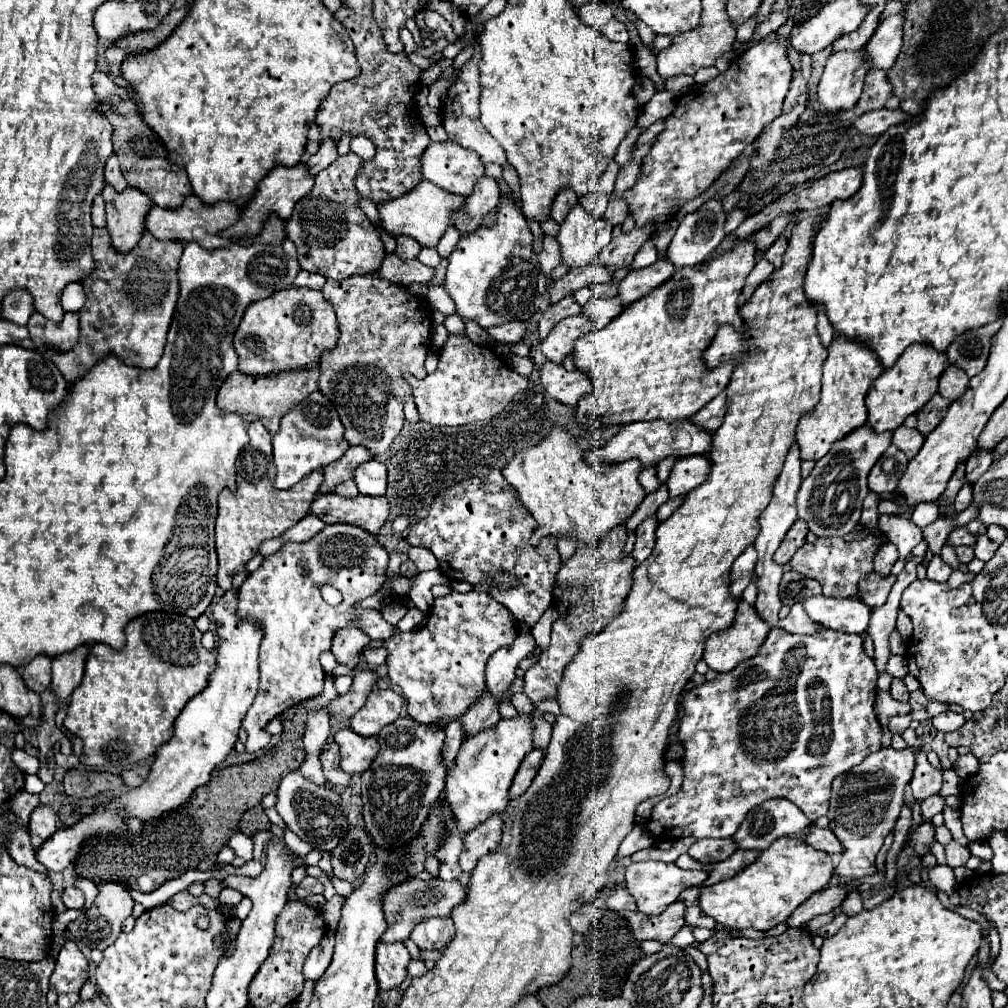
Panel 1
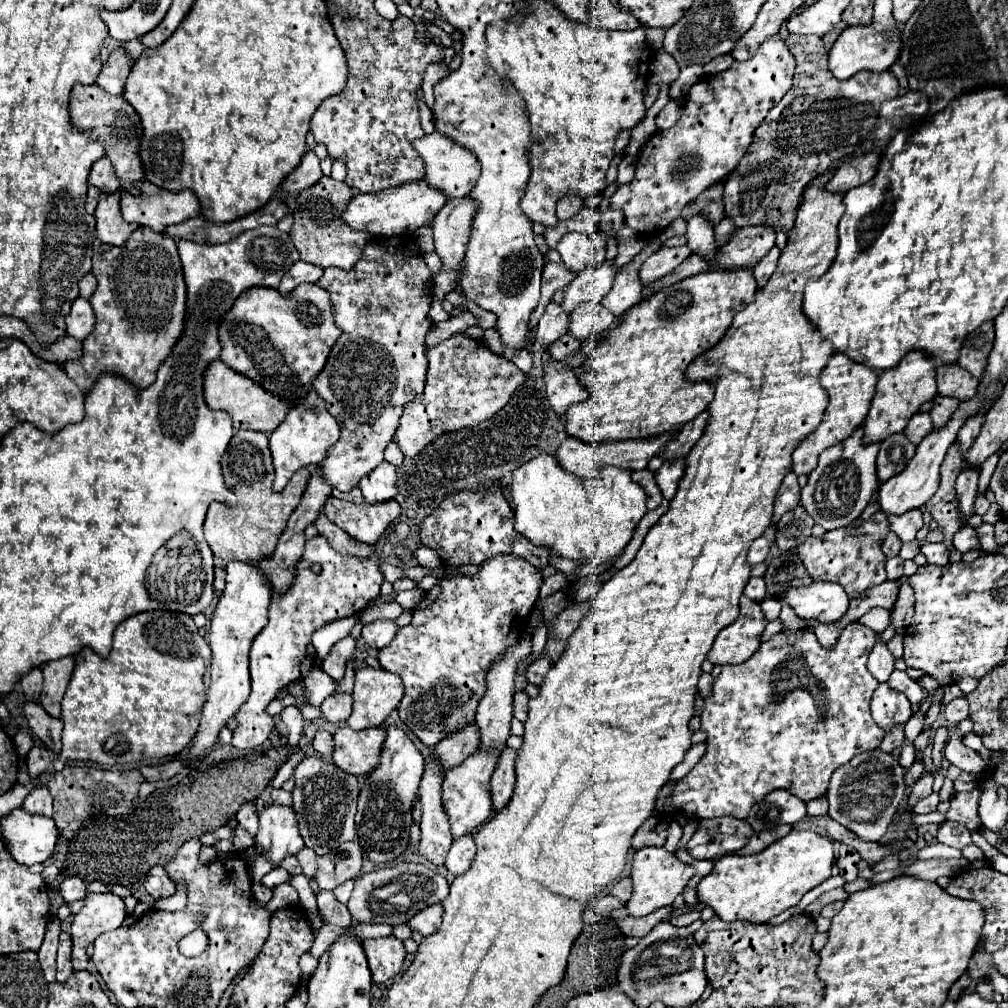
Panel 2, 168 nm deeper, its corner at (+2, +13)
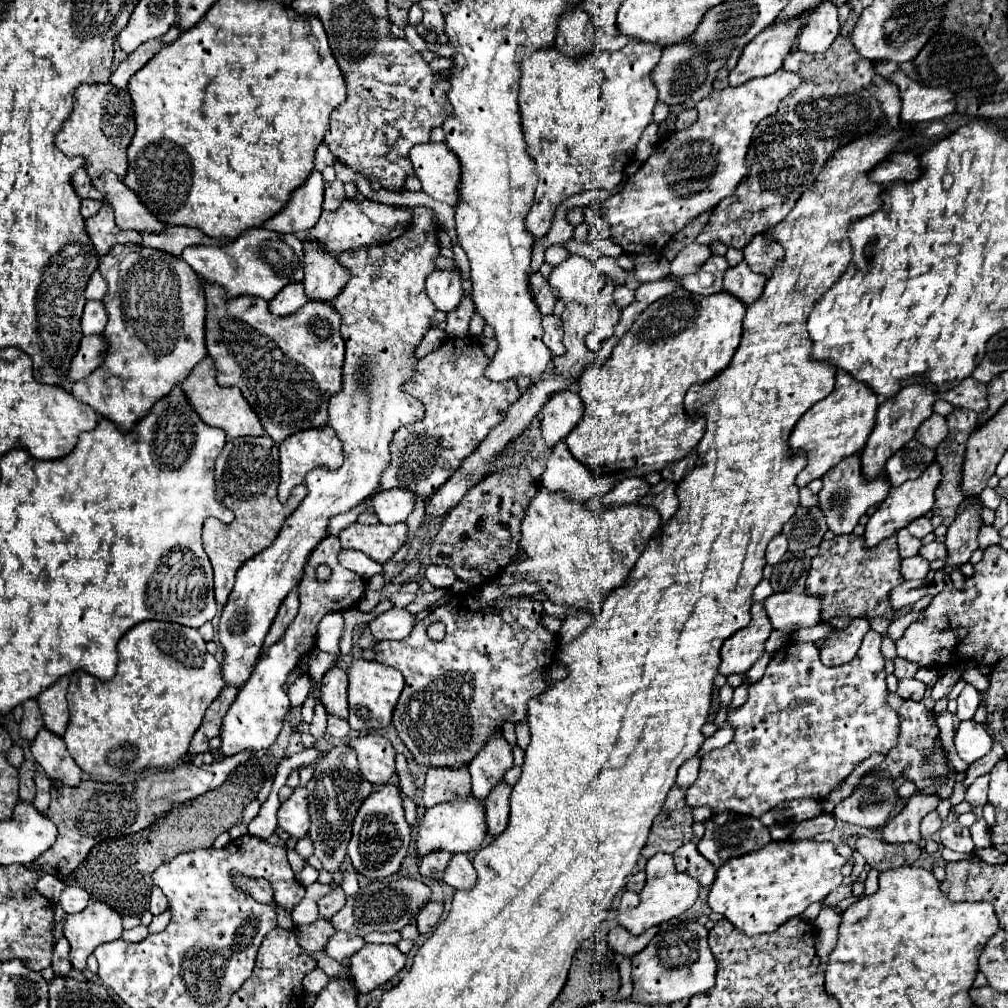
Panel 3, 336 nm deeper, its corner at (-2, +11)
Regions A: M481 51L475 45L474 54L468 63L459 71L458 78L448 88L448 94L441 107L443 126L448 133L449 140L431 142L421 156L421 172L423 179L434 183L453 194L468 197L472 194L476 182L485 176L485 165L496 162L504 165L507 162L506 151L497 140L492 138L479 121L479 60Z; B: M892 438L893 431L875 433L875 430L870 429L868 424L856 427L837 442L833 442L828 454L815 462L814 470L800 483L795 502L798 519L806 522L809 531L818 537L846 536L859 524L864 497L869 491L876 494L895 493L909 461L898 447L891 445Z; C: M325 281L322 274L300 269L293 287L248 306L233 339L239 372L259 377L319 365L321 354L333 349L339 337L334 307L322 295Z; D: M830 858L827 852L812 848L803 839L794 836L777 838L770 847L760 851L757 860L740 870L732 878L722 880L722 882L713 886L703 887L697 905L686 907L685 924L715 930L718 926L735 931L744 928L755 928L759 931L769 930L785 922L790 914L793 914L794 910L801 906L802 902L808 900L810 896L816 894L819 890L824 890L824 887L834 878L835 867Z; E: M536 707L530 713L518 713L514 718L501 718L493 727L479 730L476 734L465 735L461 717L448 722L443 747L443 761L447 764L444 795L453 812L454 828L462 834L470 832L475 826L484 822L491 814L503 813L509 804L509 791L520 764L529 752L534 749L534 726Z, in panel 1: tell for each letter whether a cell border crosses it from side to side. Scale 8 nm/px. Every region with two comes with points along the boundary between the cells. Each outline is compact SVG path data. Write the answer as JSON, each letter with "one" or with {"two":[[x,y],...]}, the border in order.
{"A":{"two":[[449,140],[471,149],[485,164]]},"B":{"two":[[890,444],[867,473],[866,485],[869,490]]},"C":{"two":[[293,287],[305,286],[321,291]]},"D":{"two":[[696,905],[707,915],[718,925]]},"E":{"two":[[466,736],[459,745],[452,767],[447,769]]}}

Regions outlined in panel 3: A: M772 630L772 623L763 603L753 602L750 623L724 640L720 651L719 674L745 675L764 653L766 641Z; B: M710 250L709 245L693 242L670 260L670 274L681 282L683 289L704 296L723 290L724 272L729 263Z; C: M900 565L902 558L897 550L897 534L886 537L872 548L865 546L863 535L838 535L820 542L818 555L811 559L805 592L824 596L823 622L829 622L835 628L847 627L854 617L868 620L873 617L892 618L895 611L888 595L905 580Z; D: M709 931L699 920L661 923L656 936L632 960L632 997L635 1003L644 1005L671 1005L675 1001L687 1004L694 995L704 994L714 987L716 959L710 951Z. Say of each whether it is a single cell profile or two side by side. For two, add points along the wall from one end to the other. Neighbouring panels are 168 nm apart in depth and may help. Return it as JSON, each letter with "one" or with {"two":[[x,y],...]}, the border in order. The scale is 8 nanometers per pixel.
{"A":"one","B":{"two":[[711,254],[697,270],[678,279]]},"C":"one","D":"one"}

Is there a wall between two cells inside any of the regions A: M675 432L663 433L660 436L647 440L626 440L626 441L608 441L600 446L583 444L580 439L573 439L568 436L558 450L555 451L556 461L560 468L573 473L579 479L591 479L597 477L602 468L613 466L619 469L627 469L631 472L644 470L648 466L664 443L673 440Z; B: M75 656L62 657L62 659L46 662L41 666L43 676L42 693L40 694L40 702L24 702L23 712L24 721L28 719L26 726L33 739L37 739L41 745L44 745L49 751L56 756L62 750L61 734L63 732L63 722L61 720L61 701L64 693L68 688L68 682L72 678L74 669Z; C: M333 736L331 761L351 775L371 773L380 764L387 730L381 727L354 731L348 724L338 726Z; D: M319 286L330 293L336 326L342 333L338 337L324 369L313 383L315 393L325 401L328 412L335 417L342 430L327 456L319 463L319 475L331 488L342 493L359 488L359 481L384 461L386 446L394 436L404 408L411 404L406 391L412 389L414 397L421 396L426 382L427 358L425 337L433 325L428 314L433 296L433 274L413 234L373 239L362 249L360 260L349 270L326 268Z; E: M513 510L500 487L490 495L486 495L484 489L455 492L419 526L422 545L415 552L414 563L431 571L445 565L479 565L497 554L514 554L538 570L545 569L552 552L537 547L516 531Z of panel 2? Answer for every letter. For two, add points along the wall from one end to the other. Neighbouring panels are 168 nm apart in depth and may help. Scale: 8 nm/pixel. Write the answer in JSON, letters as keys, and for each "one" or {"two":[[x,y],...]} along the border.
{"A":"one","B":{"two":[[39,703],[49,714],[60,718]]},"C":"one","D":"one","E":{"two":[[422,544],[429,546],[443,565]]}}

